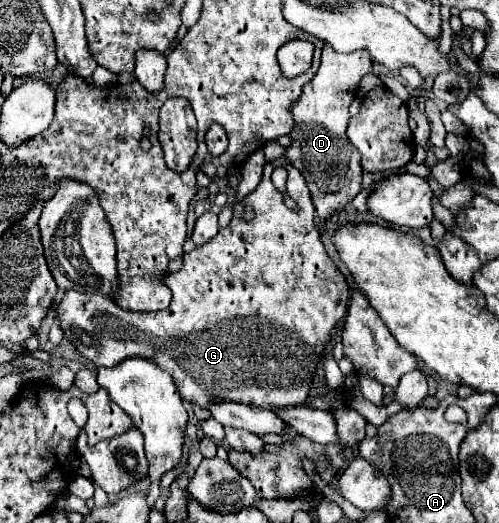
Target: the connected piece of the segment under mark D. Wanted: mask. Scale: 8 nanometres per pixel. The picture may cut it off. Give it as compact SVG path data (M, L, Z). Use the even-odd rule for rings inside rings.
M325 45L317 75L307 85L303 85L299 101L295 101L295 105L291 107L295 125L289 133L291 145L287 147L283 157L303 173L321 225L325 225L325 221L335 213L343 211L345 205L361 191L363 171L359 165L359 151L355 149L355 145L351 145L351 141L347 141L345 127L349 121L349 105L357 95L359 81L371 69L373 57L365 49L345 55L331 51L331 45ZM313 91L317 91L317 99Z

